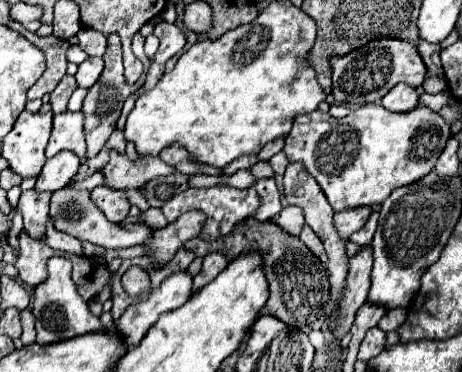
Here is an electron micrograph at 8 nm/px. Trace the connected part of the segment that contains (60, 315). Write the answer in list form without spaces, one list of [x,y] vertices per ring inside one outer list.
[[[52,256],[48,260],[48,278],[34,288],[32,314],[36,318],[36,332],[38,332],[36,342],[38,344],[52,344],[52,342],[68,340],[68,338],[74,338],[74,336],[80,336],[86,332],[102,330],[98,316],[94,316],[90,312],[86,300],[82,300],[82,296],[76,290],[76,284],[72,280],[70,260],[66,260],[62,256]]]

